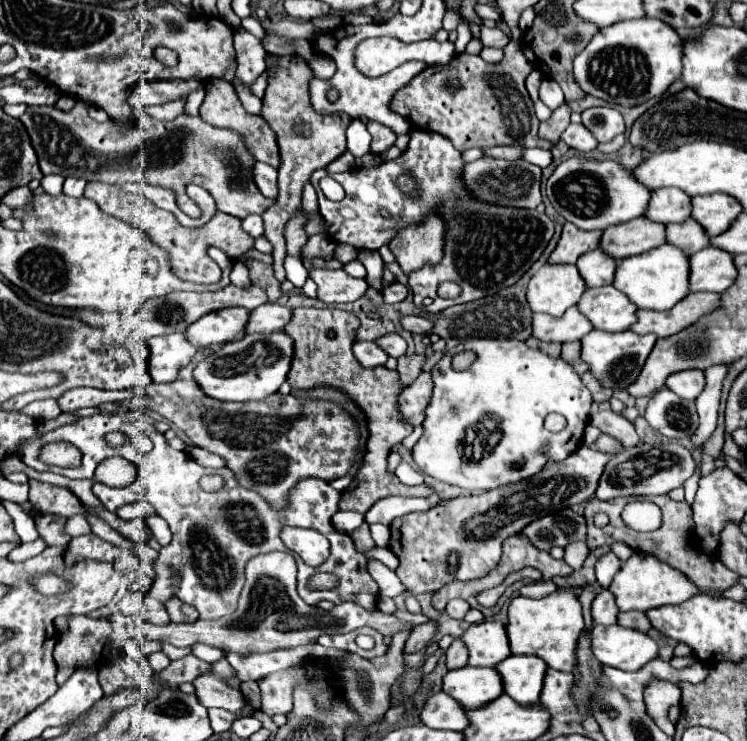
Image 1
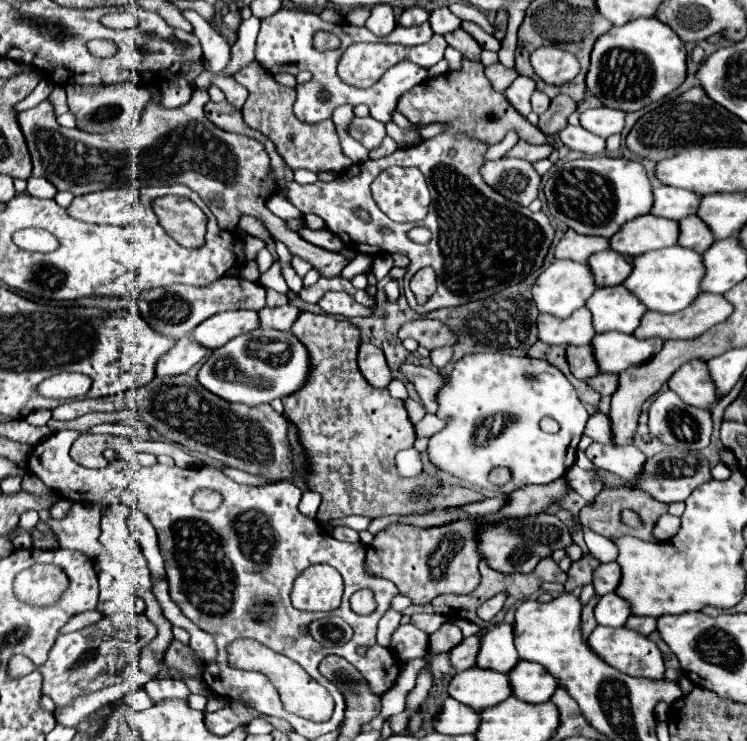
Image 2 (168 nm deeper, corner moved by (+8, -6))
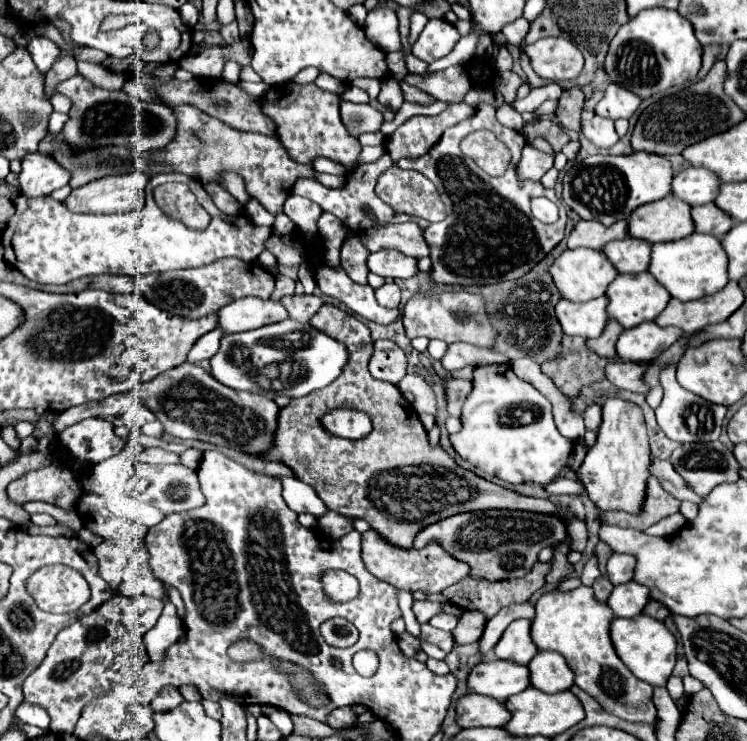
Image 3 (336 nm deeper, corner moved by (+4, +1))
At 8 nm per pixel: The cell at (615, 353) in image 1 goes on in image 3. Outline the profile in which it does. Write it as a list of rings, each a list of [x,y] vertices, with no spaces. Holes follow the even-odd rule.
[[[642,323],[632,329],[624,329],[616,343],[616,355],[622,361],[652,361],[684,333],[672,327],[658,327],[656,323]]]

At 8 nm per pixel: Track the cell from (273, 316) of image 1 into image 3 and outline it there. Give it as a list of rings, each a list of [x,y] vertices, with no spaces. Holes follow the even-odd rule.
[[[288,295],[288,297],[280,299],[280,303],[286,307],[290,319],[308,323],[308,319],[316,313],[316,309],[320,309],[324,305],[324,299],[316,297],[316,295]]]

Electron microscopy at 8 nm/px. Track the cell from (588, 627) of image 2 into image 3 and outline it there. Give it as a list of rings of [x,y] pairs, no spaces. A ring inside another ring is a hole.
[[[598,577],[598,579],[594,581],[592,589],[594,589],[594,597],[596,597],[598,601],[606,601],[606,599],[608,599],[608,595],[612,593],[614,585],[612,585],[606,577]]]

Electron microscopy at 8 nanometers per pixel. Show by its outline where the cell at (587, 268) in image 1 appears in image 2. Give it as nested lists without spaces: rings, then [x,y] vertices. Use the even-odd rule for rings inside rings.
[[[604,250],[592,254],[588,258],[588,266],[592,268],[598,286],[614,286],[614,284],[622,284],[630,276],[632,258],[620,256],[620,252]]]

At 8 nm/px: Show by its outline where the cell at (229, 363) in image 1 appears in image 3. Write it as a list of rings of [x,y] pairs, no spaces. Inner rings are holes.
[[[284,319],[276,325],[264,325],[248,333],[232,333],[222,337],[220,349],[210,359],[210,365],[212,375],[226,387],[276,399],[278,395],[304,397],[330,385],[342,373],[346,361],[348,353],[340,341],[330,339],[308,323]]]

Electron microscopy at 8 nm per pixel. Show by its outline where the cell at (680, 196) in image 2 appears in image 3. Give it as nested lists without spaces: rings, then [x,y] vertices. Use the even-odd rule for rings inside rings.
[[[686,167],[672,179],[672,193],[690,207],[714,201],[718,191],[720,191],[720,181],[708,169]]]

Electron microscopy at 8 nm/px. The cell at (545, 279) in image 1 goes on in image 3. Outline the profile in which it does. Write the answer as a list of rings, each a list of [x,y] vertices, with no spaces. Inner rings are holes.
[[[566,249],[550,267],[550,277],[556,285],[556,289],[560,291],[562,299],[574,301],[574,303],[582,303],[582,301],[590,301],[594,297],[600,297],[606,293],[606,287],[616,279],[616,269],[612,267],[610,261],[606,261],[606,257],[602,255],[602,251],[592,251],[592,249]]]

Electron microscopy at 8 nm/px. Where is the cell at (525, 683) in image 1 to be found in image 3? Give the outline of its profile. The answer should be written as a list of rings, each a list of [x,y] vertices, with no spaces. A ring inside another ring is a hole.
[[[540,651],[530,663],[530,683],[544,693],[566,691],[574,683],[574,673],[568,669],[566,661],[552,651]]]

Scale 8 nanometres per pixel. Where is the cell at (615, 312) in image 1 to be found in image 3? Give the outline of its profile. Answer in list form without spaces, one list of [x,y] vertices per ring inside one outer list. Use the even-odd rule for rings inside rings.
[[[618,275],[606,289],[606,313],[622,327],[636,327],[644,321],[654,321],[668,305],[670,293],[650,275]]]

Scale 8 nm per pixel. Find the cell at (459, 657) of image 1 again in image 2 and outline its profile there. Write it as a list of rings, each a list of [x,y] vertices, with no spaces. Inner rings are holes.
[[[482,634],[464,638],[462,644],[456,646],[456,648],[450,652],[450,662],[452,662],[452,666],[454,666],[458,672],[476,666],[476,656],[478,656],[478,650],[480,650],[480,638],[482,638]]]

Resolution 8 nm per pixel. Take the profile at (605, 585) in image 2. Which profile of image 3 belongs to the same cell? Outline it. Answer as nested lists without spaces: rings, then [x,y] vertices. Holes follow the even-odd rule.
[[[614,553],[608,559],[608,579],[610,579],[610,583],[612,585],[628,583],[634,575],[634,565],[636,565],[636,559],[632,555]]]

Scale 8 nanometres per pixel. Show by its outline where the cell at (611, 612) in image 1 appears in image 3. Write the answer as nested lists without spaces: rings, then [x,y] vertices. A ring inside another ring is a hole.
[[[634,581],[614,587],[608,597],[608,607],[614,611],[614,617],[636,617],[648,603],[648,589]]]

